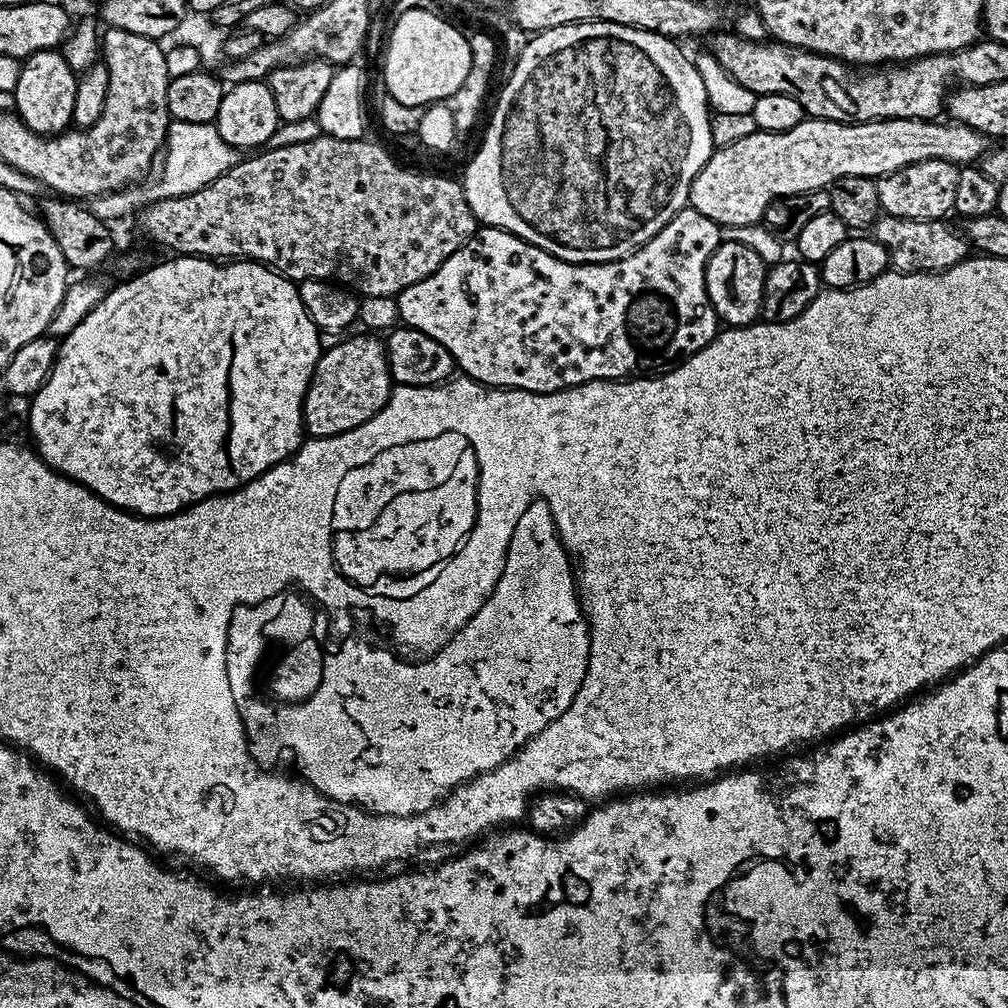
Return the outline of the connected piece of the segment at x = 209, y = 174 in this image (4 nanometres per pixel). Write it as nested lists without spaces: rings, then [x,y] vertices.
[[[172,120],[168,126],[168,138],[166,147],[162,152],[162,164],[164,160],[164,169],[160,172],[160,180],[156,180],[153,184],[145,183],[143,186],[133,186],[130,188],[121,188],[118,192],[107,192],[105,196],[97,196],[91,201],[90,207],[92,212],[99,220],[105,222],[113,222],[119,216],[124,216],[127,212],[135,213],[144,207],[145,204],[151,204],[154,200],[165,200],[171,196],[185,196],[194,190],[202,190],[208,184],[214,182],[214,178],[218,178],[222,174],[226,174],[226,170],[230,170],[238,162],[237,149],[232,148],[222,138],[222,134],[218,134],[215,123],[211,124],[195,124],[194,122],[178,122]]]

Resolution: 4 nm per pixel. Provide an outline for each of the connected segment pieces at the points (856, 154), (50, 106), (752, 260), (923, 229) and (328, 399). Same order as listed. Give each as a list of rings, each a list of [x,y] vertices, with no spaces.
[[[805,118],[798,126],[794,126],[785,132],[762,132],[754,131],[746,138],[738,138],[738,142],[734,142],[725,148],[717,148],[712,153],[712,157],[702,166],[702,170],[692,180],[692,188],[688,192],[690,206],[694,210],[698,210],[702,214],[706,214],[706,218],[710,218],[718,225],[728,225],[730,227],[746,227],[748,225],[759,225],[764,218],[766,206],[770,206],[772,200],[776,200],[780,196],[793,196],[799,192],[814,192],[817,190],[827,189],[838,178],[846,178],[847,176],[870,176],[879,178],[890,174],[894,170],[898,170],[907,164],[914,162],[922,162],[923,160],[949,160],[951,164],[957,166],[968,166],[973,162],[979,161],[980,157],[986,151],[986,138],[978,130],[974,130],[965,124],[955,122],[947,122],[948,124],[940,124],[939,119],[934,120],[871,120],[868,124],[843,124],[842,122],[834,122],[833,120],[813,120]]]
[[[59,51],[35,52],[20,65],[15,91],[16,115],[27,128],[40,136],[54,136],[57,132],[65,131],[73,123],[77,79],[77,73],[70,70]]]
[[[721,240],[714,254],[710,254],[706,266],[706,294],[721,325],[744,328],[761,319],[768,269],[769,265],[750,246],[743,245],[742,242]]]
[[[887,214],[881,215],[874,225],[874,238],[886,250],[889,265],[898,272],[940,272],[959,260],[969,259],[968,238],[957,229],[956,232],[944,220],[915,220]]]
[[[363,334],[364,336],[352,336],[341,339],[340,344],[325,351],[316,364],[316,369],[312,375],[310,386],[306,390],[304,399],[304,431],[309,437],[319,438],[321,436],[337,436],[343,432],[354,430],[362,426],[392,396],[394,381],[388,369],[388,353],[381,337],[376,334]]]

